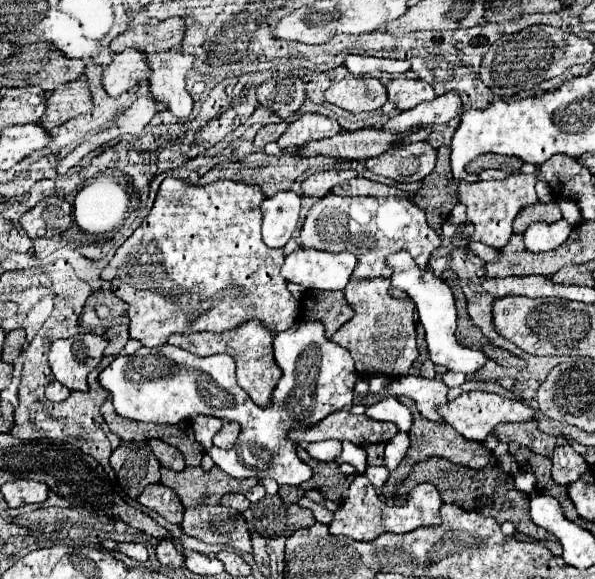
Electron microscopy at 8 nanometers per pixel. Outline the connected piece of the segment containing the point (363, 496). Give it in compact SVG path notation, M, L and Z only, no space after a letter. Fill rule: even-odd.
M356 475L356 479L352 481L352 485L348 489L348 499L334 513L334 521L330 523L330 533L332 535L346 535L346 537L352 537L356 541L372 541L386 531L410 533L410 531L420 529L420 527L440 525L440 505L442 505L440 493L430 483L416 485L410 491L410 495L406 497L404 505L400 505L400 507L398 505L386 505L376 495L368 477L366 475Z

